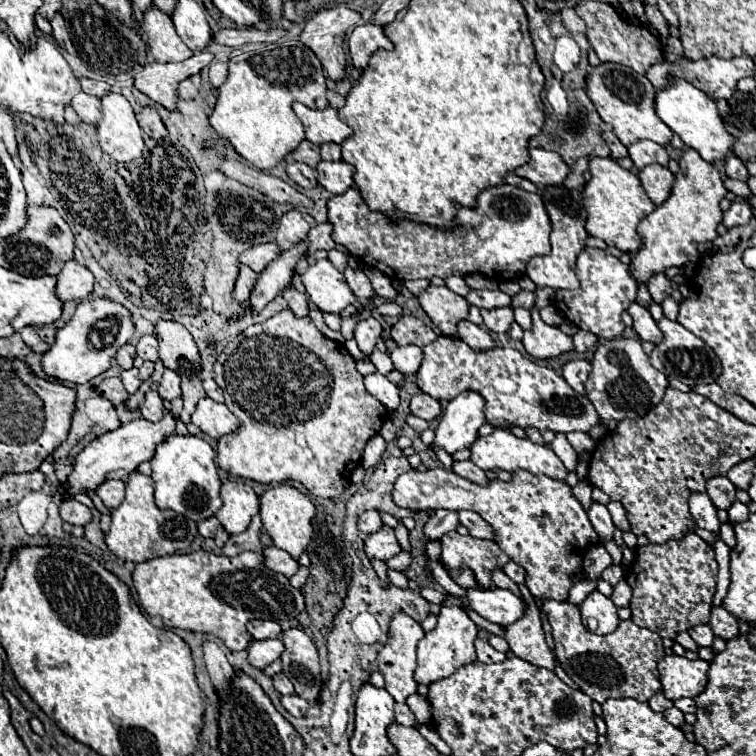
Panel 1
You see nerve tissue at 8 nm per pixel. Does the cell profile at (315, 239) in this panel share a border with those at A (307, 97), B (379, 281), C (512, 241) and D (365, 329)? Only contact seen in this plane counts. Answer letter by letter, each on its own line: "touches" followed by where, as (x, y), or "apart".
A: apart
B: apart
C: touches (331, 232)
D: apart

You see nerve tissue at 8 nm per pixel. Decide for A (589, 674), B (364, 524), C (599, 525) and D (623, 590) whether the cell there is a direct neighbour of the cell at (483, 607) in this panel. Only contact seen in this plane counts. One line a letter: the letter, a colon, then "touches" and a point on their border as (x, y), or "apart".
A: apart
B: apart
C: apart
D: apart

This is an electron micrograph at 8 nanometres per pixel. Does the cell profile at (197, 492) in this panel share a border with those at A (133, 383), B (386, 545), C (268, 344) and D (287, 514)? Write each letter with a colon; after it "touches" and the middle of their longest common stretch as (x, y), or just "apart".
A: apart
B: apart
C: touches (215, 457)
D: apart

